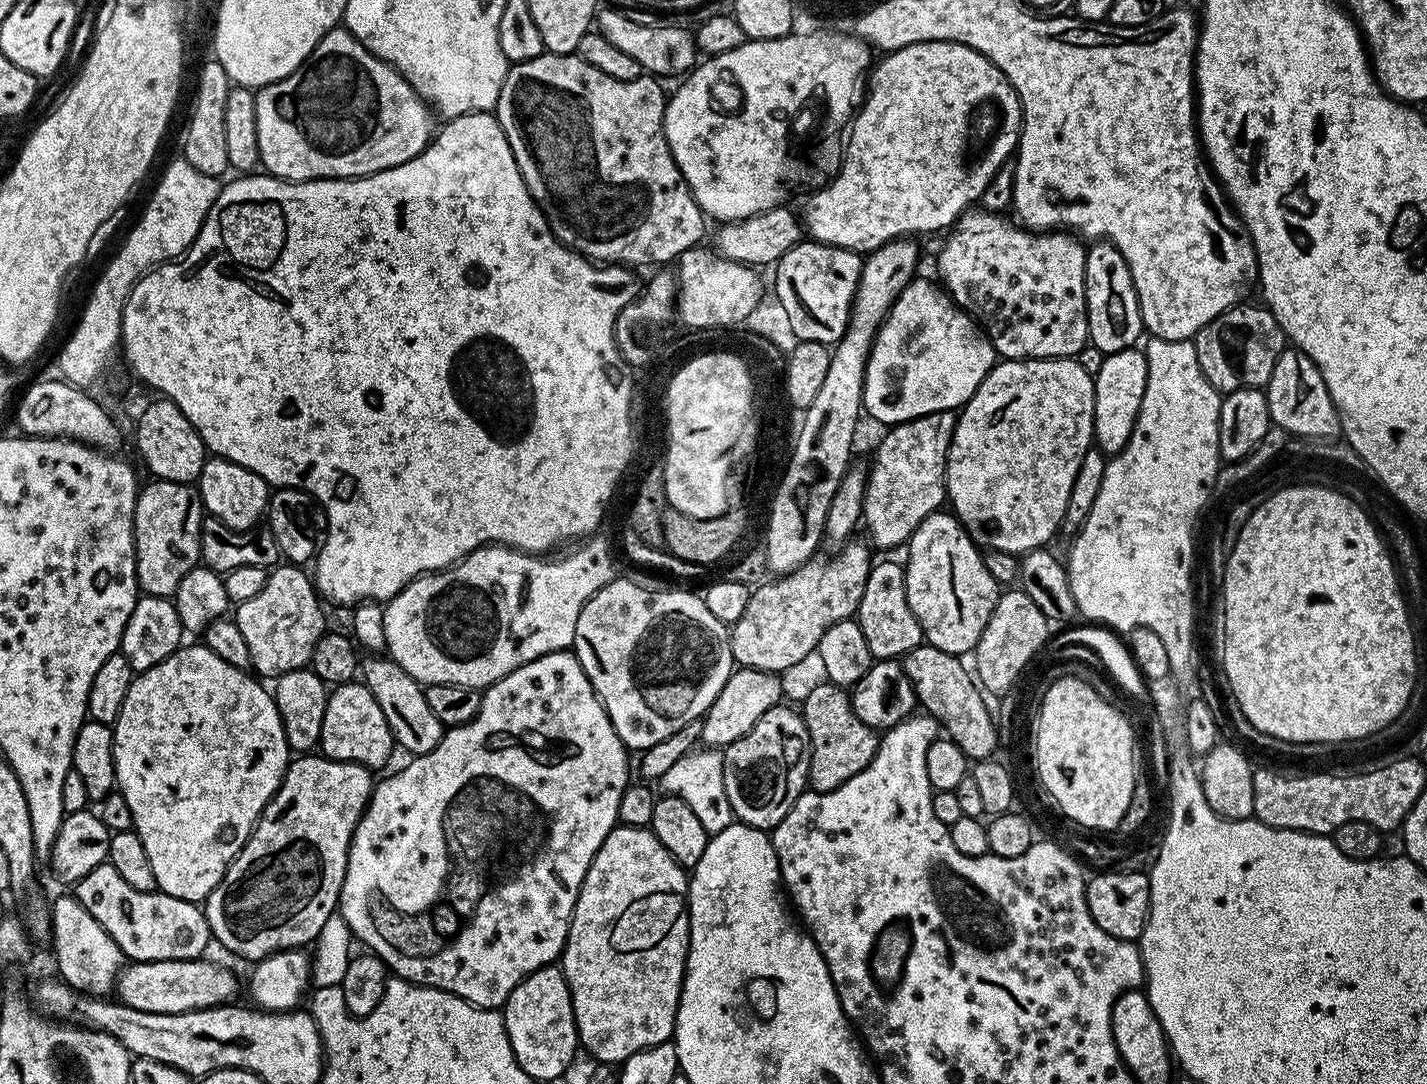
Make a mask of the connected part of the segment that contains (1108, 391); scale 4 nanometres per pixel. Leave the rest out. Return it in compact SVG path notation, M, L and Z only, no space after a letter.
M1139 347L1107 353L1102 370L1095 376L1094 433L1095 447L1105 454L1115 454L1128 445L1142 406L1142 394L1146 394L1148 367L1143 351Z

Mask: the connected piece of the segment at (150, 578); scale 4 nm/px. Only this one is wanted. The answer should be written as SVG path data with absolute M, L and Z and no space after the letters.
M153 479L136 494L132 533L136 543L136 582L141 593L175 597L178 582L201 563L200 521L202 505L197 489L190 484Z

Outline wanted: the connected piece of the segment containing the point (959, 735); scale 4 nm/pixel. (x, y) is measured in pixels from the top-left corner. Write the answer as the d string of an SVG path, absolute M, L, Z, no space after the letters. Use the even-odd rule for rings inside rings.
M927 642L910 650L902 658L904 672L910 678L916 691L919 707L932 716L952 740L968 755L969 761L987 760L993 755L998 744L998 724L994 712L988 709L985 693L978 687L973 673L964 669L965 661L959 656L946 654ZM924 707L924 708L923 708Z

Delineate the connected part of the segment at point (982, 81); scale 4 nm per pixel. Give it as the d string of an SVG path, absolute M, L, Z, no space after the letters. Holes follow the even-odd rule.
M923 40L897 52L887 53L884 61L877 63L870 72L870 83L866 88L863 104L860 105L851 125L848 136L848 149L844 152L844 161L840 164L840 173L833 175L825 188L811 193L807 197L808 205L804 208L802 224L807 235L818 244L829 244L835 248L848 248L851 252L867 254L888 244L892 240L919 237L919 232L940 232L951 229L956 221L973 207L972 204L988 188L988 183L996 176L996 171L1017 151L1022 127L1022 109L1020 98L1012 89L1011 82L1003 76L985 56L964 44L955 44L953 40ZM984 104L993 104L992 129L984 124L975 124L975 120L984 120L988 108Z

